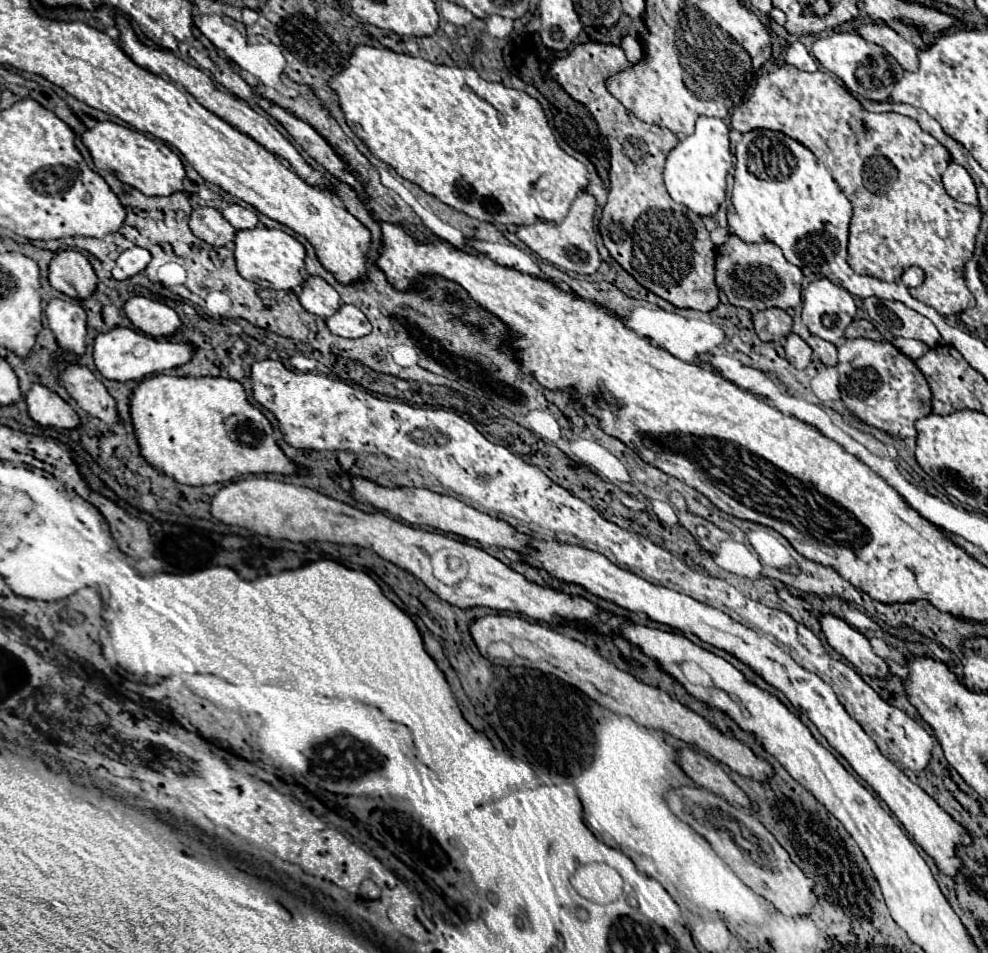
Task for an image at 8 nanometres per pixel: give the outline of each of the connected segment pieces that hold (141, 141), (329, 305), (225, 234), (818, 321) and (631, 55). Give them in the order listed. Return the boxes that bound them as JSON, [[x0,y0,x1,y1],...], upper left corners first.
[[83,122,185,196],[299,276,341,318],[189,208,235,246],[803,278,857,342],[621,36,643,64]]

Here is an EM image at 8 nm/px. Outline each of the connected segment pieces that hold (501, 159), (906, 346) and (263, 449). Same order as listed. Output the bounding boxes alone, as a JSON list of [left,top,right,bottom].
[[329,46,589,224],[893,338,929,360],[129,374,297,486]]

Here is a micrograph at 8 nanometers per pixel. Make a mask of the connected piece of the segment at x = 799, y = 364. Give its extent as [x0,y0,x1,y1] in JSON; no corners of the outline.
[783,334,811,368]

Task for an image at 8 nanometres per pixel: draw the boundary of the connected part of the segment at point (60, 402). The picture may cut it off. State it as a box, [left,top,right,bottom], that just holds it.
[25,384,79,428]

